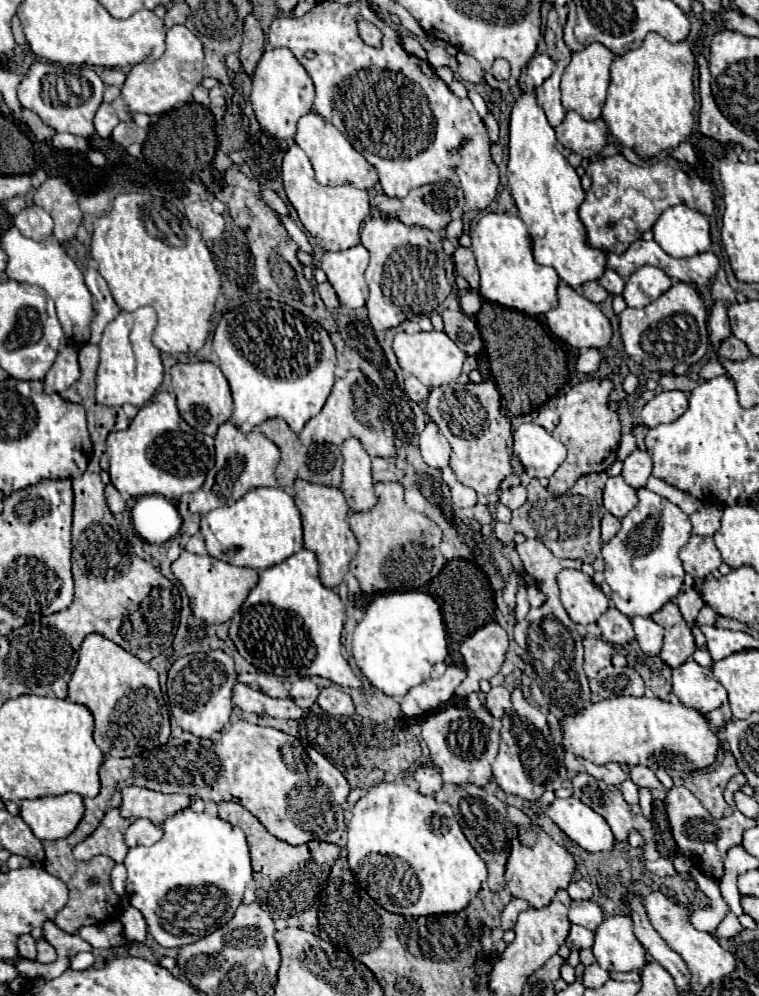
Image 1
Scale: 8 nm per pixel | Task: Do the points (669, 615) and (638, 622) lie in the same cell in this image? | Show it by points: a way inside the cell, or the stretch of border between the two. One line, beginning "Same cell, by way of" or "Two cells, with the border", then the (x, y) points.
Two cells, with the border (650, 618), (653, 621), (655, 621), (657, 625), (660, 625), (664, 629), (663, 646), (661, 647), (658, 656)

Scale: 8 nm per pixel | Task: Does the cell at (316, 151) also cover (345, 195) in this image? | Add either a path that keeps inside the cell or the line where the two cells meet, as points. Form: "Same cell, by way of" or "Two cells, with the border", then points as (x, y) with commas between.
Two cells, with the border (295, 144), (301, 147), (311, 160), (316, 180), (321, 185), (338, 187), (349, 184), (357, 189), (368, 190)

